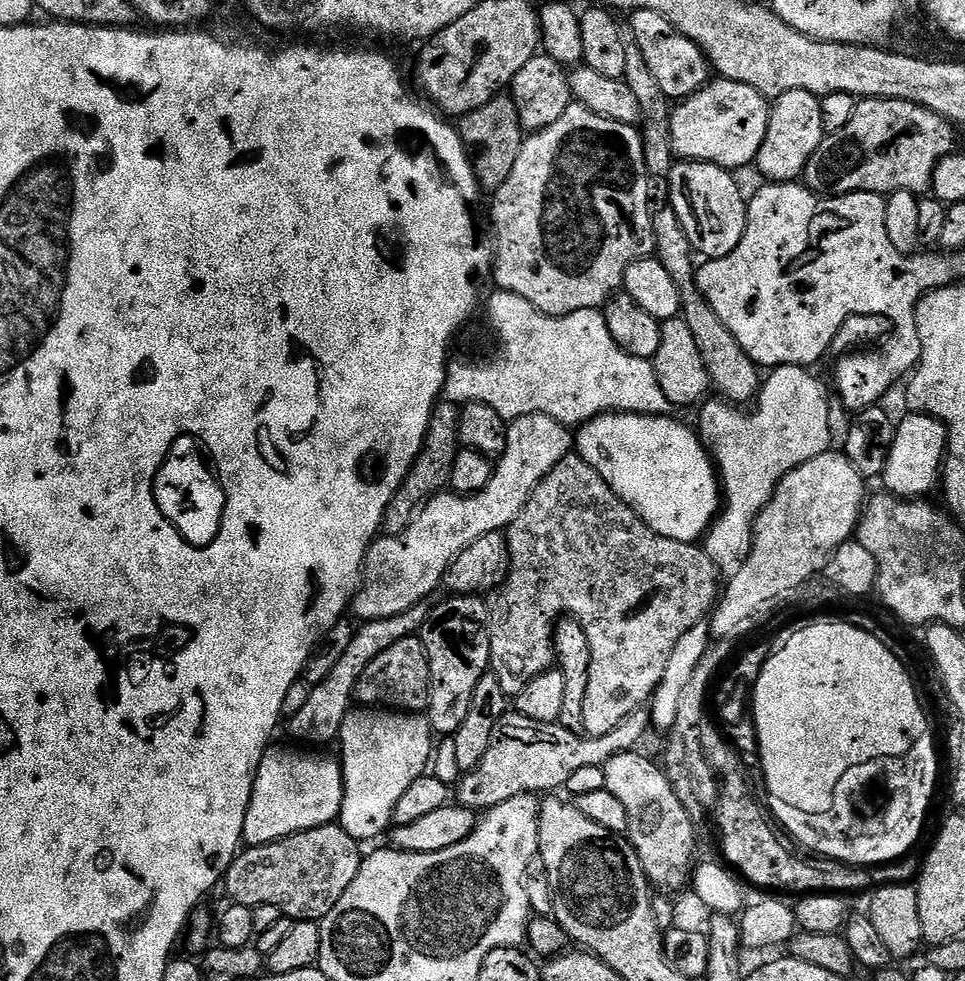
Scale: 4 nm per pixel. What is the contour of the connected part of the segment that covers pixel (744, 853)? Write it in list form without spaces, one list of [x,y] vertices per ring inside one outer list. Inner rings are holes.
[[[721,636],[709,645],[701,662],[695,667],[682,698],[679,699],[677,716],[679,727],[684,727],[696,739],[693,741],[701,749],[711,771],[719,780],[719,800],[714,811],[714,822],[716,820],[717,826],[720,827],[720,848],[725,856],[723,859],[745,881],[748,879],[760,888],[777,888],[780,892],[849,894],[848,892],[860,892],[863,888],[872,890],[886,884],[915,881],[918,876],[918,864],[917,861],[915,864],[912,858],[901,858],[879,866],[853,866],[845,864],[843,860],[829,860],[819,854],[809,855],[807,860],[804,856],[796,856],[795,850],[791,848],[793,845],[787,839],[784,841],[772,829],[771,822],[764,817],[759,802],[752,797],[752,792],[748,789],[748,780],[744,777],[743,766],[740,765],[741,753],[728,743],[721,729],[713,721],[713,725],[708,721],[708,708],[704,705],[708,700],[708,687],[711,686],[716,671],[728,659],[731,661],[737,655],[736,642],[736,636]]]

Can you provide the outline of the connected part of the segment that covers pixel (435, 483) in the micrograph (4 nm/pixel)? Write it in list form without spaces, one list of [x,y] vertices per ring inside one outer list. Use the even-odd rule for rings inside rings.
[[[447,402],[437,403],[432,411],[428,433],[424,439],[422,450],[402,486],[394,494],[390,506],[384,515],[382,525],[383,535],[397,536],[407,530],[412,524],[416,513],[428,503],[434,496],[439,496],[451,485],[452,471],[454,470],[454,458],[460,453],[460,408]]]

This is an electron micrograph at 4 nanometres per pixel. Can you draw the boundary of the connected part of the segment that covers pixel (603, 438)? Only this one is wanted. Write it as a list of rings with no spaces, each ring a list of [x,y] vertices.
[[[606,412],[579,425],[574,436],[574,452],[584,459],[614,490],[617,498],[632,508],[662,538],[696,544],[703,541],[722,507],[722,483],[713,458],[695,431],[666,416],[639,416],[633,412]]]

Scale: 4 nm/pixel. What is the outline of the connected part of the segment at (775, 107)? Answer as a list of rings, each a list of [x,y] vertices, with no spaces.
[[[790,90],[771,101],[766,138],[754,161],[754,168],[765,176],[765,181],[787,184],[799,181],[803,177],[814,150],[818,150],[826,135],[822,126],[820,102],[821,97],[806,90]]]

